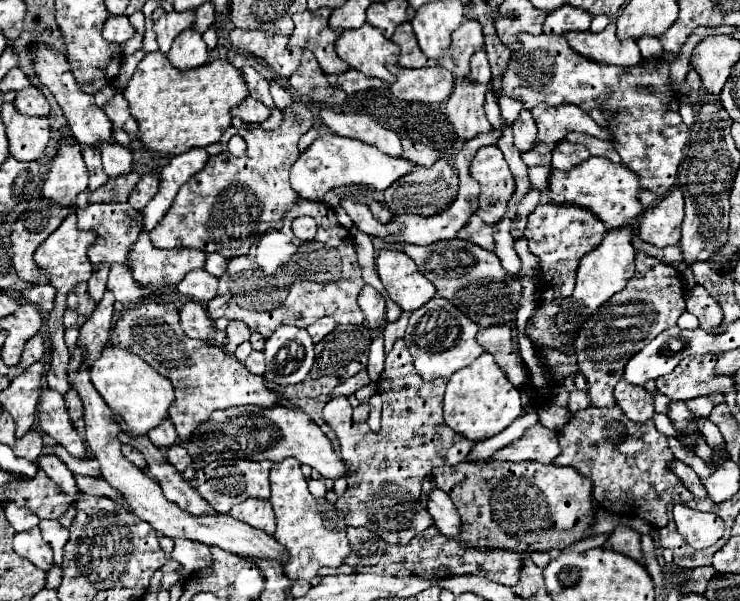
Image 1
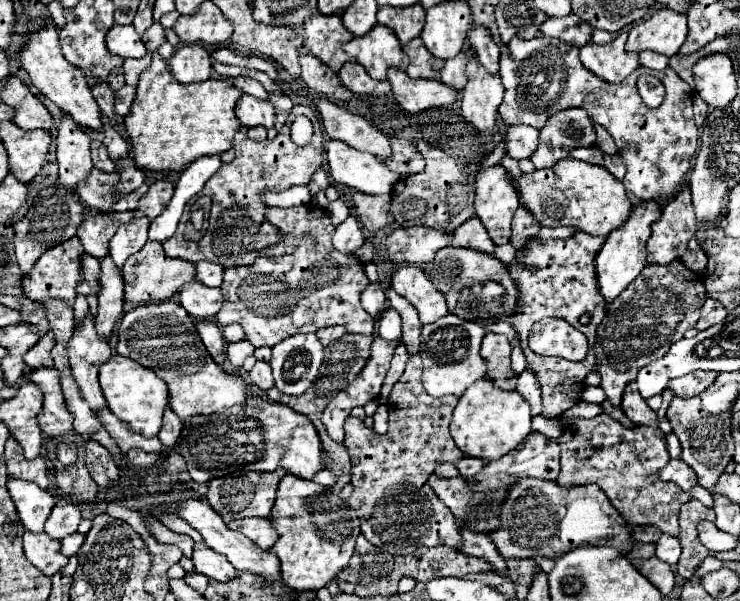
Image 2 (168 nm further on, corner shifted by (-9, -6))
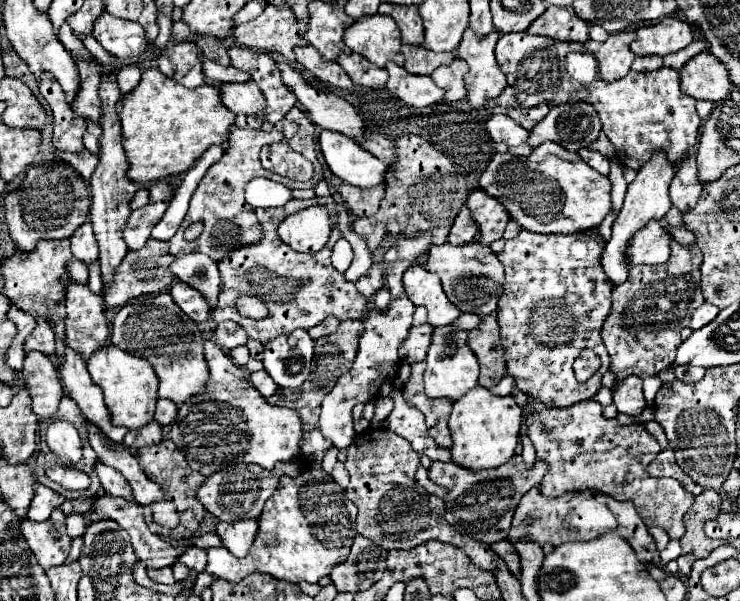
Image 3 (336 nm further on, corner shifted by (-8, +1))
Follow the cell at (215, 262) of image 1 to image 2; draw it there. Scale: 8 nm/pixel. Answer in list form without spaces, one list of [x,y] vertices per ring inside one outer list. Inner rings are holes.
[[[198,261],[196,263],[196,281],[200,281],[202,285],[220,287],[222,273],[224,273],[224,267],[220,267],[216,263],[208,263],[208,261]]]

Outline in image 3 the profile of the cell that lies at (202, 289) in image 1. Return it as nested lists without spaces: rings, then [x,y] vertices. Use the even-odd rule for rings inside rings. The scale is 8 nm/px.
[[[177,282],[171,286],[169,294],[173,296],[173,300],[177,302],[177,306],[195,322],[203,322],[209,318],[209,304],[205,300],[203,294],[199,294],[199,290],[187,286],[185,282]]]

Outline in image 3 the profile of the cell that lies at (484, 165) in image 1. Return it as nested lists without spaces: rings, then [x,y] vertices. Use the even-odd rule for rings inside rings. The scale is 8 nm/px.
[[[475,188],[469,192],[467,208],[471,210],[471,218],[479,226],[481,242],[485,246],[503,236],[503,230],[509,222],[509,212],[497,198],[489,196],[483,188]]]

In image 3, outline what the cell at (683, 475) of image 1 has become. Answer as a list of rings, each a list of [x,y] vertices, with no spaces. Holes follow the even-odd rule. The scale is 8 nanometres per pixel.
[[[667,448],[667,450],[661,450],[657,454],[657,458],[649,464],[649,476],[655,476],[655,478],[661,478],[661,476],[671,476],[675,480],[681,482],[681,486],[685,490],[689,490],[693,496],[701,494],[703,492],[703,486],[691,482],[691,478],[677,466],[675,462],[675,456],[673,456],[673,450]]]

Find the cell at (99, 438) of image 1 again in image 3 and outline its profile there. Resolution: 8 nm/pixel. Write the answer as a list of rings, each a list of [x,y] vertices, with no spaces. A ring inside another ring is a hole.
[[[67,284],[67,338],[65,344],[79,352],[83,356],[85,362],[89,362],[91,354],[101,350],[107,344],[109,338],[109,326],[107,326],[107,318],[105,318],[105,310],[103,310],[103,296],[101,294],[93,294],[87,284]]]

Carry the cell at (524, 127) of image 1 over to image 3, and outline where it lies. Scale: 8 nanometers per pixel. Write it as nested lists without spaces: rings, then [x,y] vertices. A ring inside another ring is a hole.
[[[491,116],[487,120],[487,130],[495,142],[505,142],[507,146],[519,146],[529,138],[529,130],[513,122],[509,116]]]

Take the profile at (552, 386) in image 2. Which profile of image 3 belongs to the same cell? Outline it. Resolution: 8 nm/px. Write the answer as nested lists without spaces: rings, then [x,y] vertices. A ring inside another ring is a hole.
[[[522,229],[515,238],[507,240],[505,250],[503,250],[501,254],[497,254],[499,260],[501,260],[501,264],[503,264],[503,268],[505,268],[505,290],[503,290],[503,294],[499,296],[497,322],[499,322],[499,326],[501,326],[501,342],[503,342],[503,350],[505,350],[507,372],[515,378],[517,388],[519,388],[523,394],[527,394],[529,398],[539,400],[539,402],[545,404],[545,406],[559,406],[559,408],[561,408],[561,406],[571,406],[571,404],[575,404],[575,402],[583,402],[583,400],[593,398],[595,392],[601,388],[601,376],[609,370],[609,354],[607,354],[607,350],[605,350],[605,346],[603,346],[603,342],[601,342],[601,336],[599,336],[599,330],[601,330],[601,326],[603,326],[607,314],[611,312],[611,288],[613,288],[611,280],[603,274],[603,268],[601,268],[601,262],[599,262],[601,252],[603,252],[603,246],[605,246],[605,240],[603,240],[597,232],[593,232],[593,230],[587,230],[583,236],[577,236],[577,234],[535,234],[535,232],[527,232],[527,230]],[[581,348],[591,348],[591,350],[601,358],[601,368],[599,368],[587,382],[583,382],[583,384],[577,382],[575,372],[573,372],[573,360],[577,358],[577,354],[579,354]]]

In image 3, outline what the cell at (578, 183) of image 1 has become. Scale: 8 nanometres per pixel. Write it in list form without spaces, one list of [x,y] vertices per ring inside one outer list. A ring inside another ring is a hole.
[[[543,142],[529,156],[495,154],[481,174],[479,186],[507,206],[509,216],[529,232],[567,234],[597,228],[613,210],[611,180],[593,170],[577,152],[563,150],[557,142]]]

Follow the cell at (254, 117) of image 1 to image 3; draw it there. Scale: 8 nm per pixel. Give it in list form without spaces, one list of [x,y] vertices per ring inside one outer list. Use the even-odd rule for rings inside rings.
[[[255,82],[245,84],[223,84],[221,86],[221,102],[235,114],[255,114],[263,116],[263,110],[267,108],[267,100],[263,98],[263,92]]]

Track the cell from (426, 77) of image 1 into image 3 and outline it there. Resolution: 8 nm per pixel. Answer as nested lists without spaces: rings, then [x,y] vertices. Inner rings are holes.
[[[387,62],[387,88],[391,94],[401,98],[407,106],[413,108],[425,108],[429,104],[439,102],[445,94],[443,90],[429,78],[429,76],[415,76],[409,74],[403,66],[397,66],[395,62]]]

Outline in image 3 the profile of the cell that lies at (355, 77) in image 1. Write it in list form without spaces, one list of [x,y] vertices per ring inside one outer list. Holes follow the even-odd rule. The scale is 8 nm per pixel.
[[[341,52],[337,62],[343,66],[343,70],[349,74],[349,78],[359,86],[381,88],[387,82],[387,70],[377,68],[375,64],[371,64],[361,54],[345,54],[345,52]]]

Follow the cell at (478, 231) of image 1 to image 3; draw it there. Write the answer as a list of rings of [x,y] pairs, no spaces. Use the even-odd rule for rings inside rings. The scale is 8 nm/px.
[[[463,206],[451,226],[449,232],[449,242],[451,244],[469,244],[469,242],[479,242],[479,228],[471,218],[471,212],[467,206]]]

